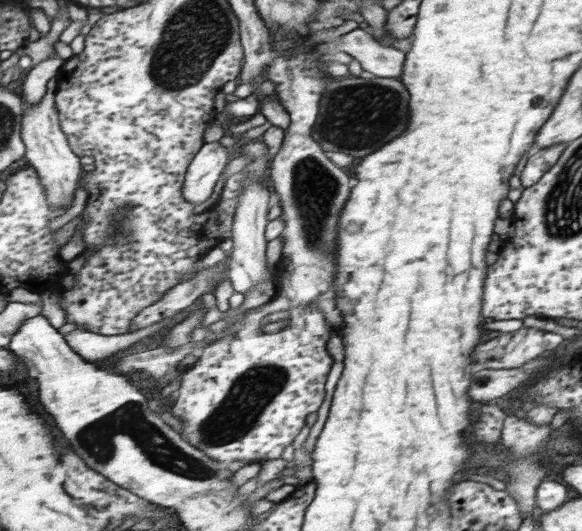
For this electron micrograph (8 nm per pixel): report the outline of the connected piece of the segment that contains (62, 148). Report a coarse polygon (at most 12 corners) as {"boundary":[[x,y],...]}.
{"boundary":[[59,79],[22,134],[49,205],[69,209],[81,159],[60,125]]}

